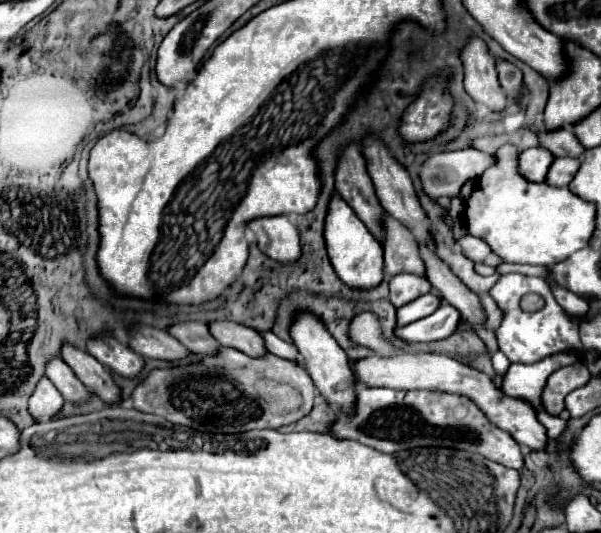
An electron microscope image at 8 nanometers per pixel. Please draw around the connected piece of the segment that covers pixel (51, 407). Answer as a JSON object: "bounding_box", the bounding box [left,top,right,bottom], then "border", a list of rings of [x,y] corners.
{"bounding_box":[29,377,63,421],"border":[[[43,377],[35,389],[35,393],[29,399],[29,415],[35,421],[41,419],[53,419],[61,413],[63,409],[63,397],[61,393],[55,389],[55,385]]]}

